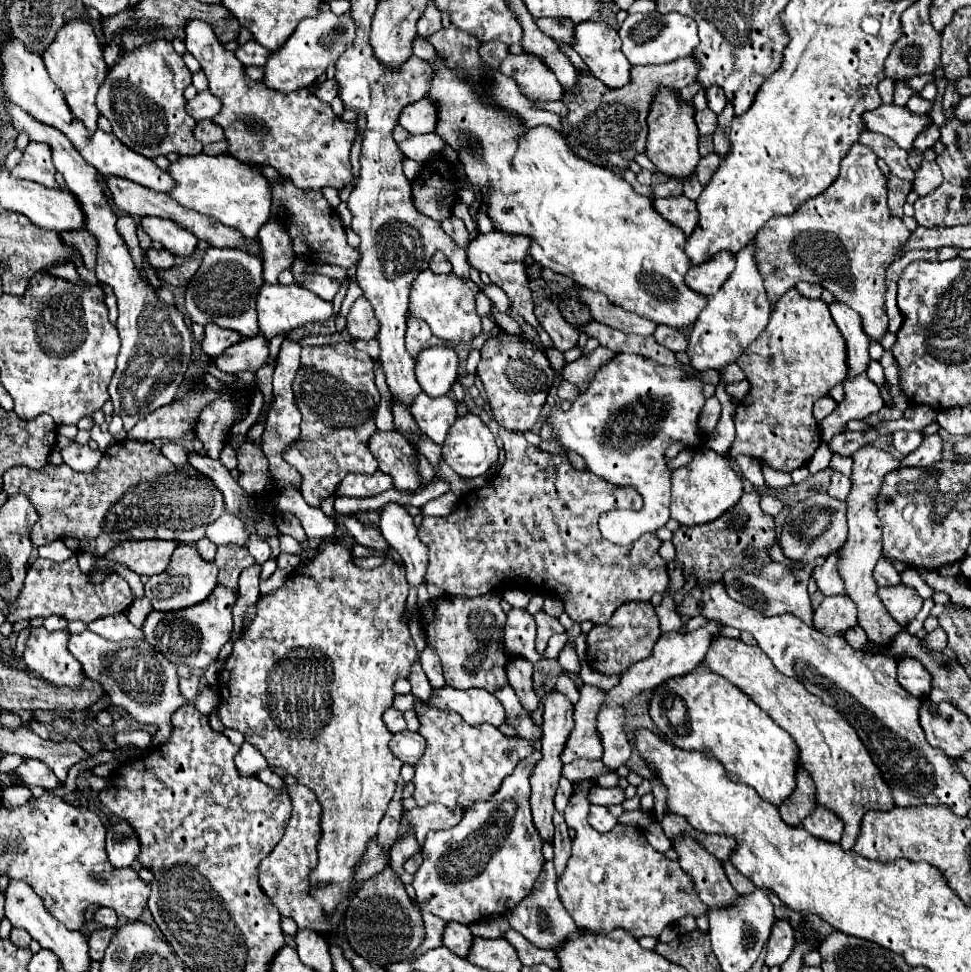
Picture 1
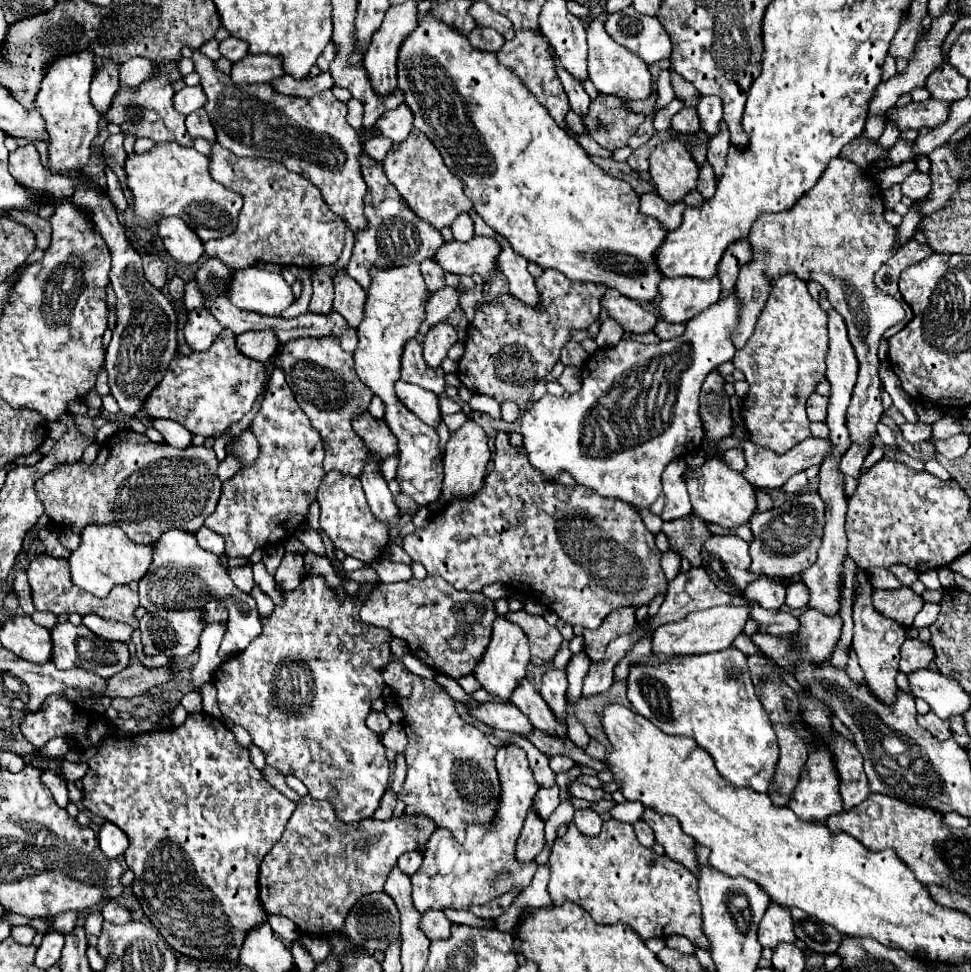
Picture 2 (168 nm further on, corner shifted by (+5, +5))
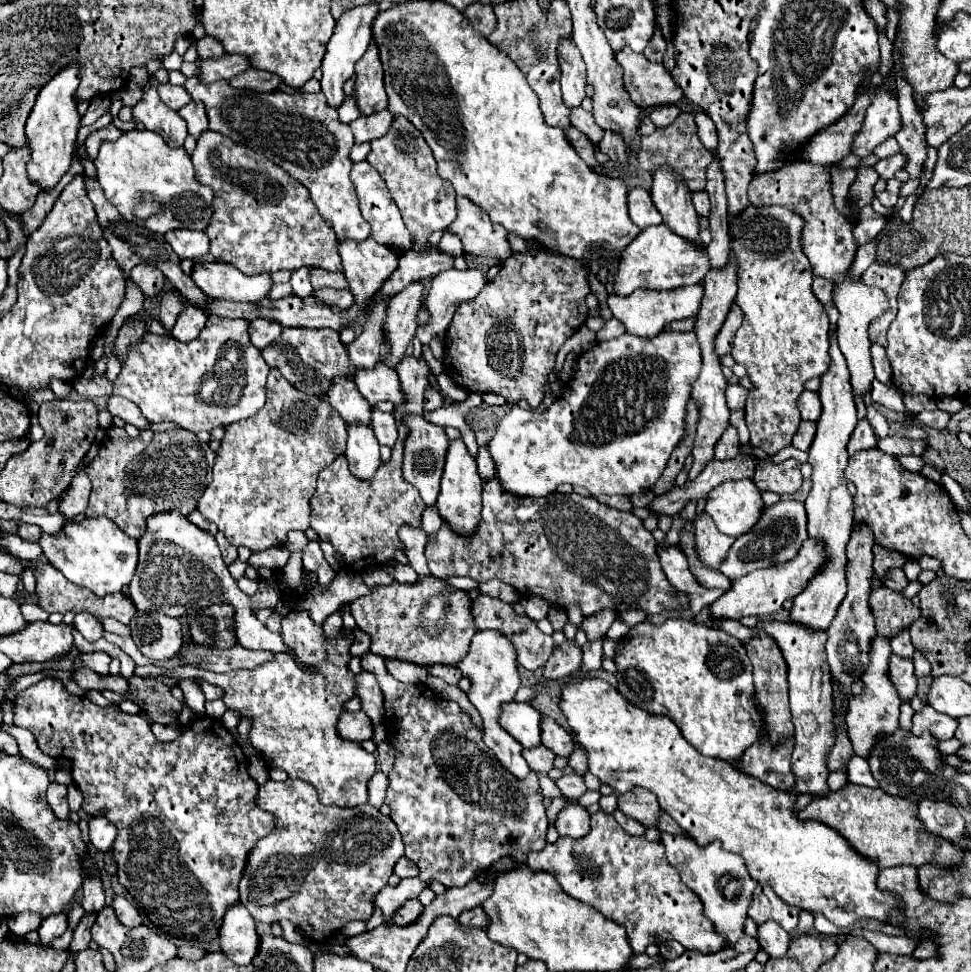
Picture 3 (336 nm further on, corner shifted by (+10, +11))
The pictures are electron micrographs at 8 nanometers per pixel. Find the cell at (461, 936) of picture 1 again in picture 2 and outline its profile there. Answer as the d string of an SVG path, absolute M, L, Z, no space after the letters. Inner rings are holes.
M427 910L421 916L421 928L429 940L447 940L451 936L451 926L453 922L437 910Z

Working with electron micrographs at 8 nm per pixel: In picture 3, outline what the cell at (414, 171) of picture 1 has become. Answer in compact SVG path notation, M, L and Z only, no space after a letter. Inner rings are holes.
M382 110L380 114L372 114L372 116L360 116L358 120L354 120L350 124L350 128L354 132L354 140L360 144L360 142L370 142L370 140L382 138L388 132L392 120L394 120L394 116L388 110Z

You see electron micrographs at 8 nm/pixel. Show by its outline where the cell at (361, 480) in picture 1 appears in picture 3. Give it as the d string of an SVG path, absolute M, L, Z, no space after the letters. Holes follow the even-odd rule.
M372 410L372 424L370 424L374 430L376 430L376 436L378 436L378 442L380 444L386 444L386 446L394 446L396 438L398 438L398 430L396 430L396 420L390 412L380 412L380 410Z

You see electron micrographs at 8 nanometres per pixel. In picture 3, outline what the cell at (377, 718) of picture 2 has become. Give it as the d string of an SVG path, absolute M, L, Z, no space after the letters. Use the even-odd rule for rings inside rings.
M358 710L358 712L342 712L342 718L338 720L338 734L350 742L364 742L372 738L372 722L370 718Z

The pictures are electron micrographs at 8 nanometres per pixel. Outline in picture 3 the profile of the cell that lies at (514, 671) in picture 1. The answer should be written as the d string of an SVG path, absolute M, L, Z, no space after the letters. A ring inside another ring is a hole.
M548 716L542 718L542 744L560 758L570 758L574 750L572 736Z

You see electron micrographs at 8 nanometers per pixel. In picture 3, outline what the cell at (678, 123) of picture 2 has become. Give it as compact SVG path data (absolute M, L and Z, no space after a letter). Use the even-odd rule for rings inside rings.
M658 106L658 108L654 108L654 110L648 112L648 116L652 118L652 122L654 122L656 128L670 126L676 120L678 114L680 114L678 106Z

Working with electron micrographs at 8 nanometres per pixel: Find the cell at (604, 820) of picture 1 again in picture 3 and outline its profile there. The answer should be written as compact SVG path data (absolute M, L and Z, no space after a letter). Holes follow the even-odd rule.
M568 804L560 810L554 826L564 838L582 838L590 832L590 814L578 804Z

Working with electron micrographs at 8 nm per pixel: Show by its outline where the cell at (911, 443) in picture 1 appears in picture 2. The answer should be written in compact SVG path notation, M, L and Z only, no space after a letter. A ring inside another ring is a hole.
M905 422L905 424L899 426L899 430L901 430L901 436L903 436L907 442L911 442L911 444L925 442L925 440L929 438L929 434L931 434L931 426L929 426L929 424L923 424L923 422L919 422L919 424L909 424L909 422Z

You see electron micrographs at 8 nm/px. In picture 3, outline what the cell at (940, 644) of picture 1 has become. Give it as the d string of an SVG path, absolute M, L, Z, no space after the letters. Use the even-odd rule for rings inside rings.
M890 656L888 678L894 684L894 688L896 688L902 702L908 702L916 696L918 680L914 676L914 664L910 660L900 658L900 656Z

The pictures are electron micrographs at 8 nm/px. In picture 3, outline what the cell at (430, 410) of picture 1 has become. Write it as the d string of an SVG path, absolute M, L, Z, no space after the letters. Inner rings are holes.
M378 364L370 370L354 370L352 380L356 384L356 390L370 402L370 406L384 400L390 400L394 406L406 402L396 370L384 364Z

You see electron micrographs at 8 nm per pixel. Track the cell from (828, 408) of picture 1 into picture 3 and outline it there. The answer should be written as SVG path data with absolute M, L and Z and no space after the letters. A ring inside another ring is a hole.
M804 390L798 398L798 410L802 414L802 420L810 420L810 422L816 422L822 414L822 406L820 406L820 398L818 398L818 392L810 392L810 390Z

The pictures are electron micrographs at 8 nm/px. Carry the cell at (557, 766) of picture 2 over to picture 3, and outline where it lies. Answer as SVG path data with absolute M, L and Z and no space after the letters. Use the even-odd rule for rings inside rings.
M538 746L538 748L530 748L530 750L522 750L522 756L526 758L530 770L534 772L542 772L542 774L548 774L550 768L552 768L552 762L554 762L554 754L550 754L550 750L546 750L544 746Z

